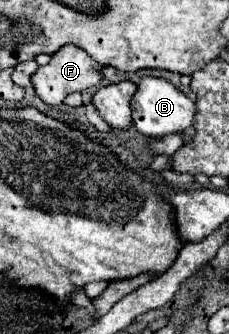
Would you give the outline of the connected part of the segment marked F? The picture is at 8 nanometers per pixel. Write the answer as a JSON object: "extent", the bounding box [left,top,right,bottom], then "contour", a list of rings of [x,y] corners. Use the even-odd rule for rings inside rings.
{"extent":[32,46,108,104],"contour":[[[66,46],[66,48],[60,48],[50,64],[46,66],[40,66],[38,72],[32,76],[32,84],[34,84],[34,90],[36,94],[46,102],[46,104],[62,104],[62,100],[70,94],[70,92],[82,92],[86,88],[92,88],[92,86],[100,86],[102,80],[104,80],[104,70],[108,66],[104,64],[98,64],[94,58],[90,58],[82,48],[74,48],[74,46]]]}

